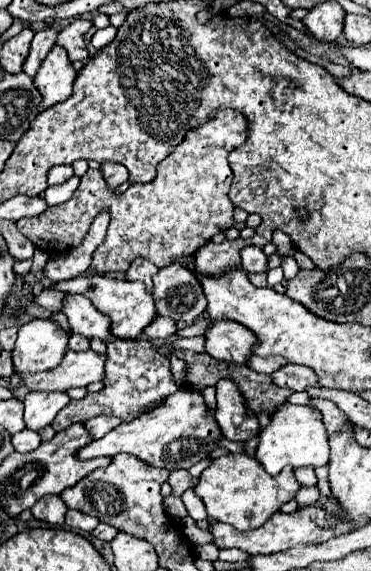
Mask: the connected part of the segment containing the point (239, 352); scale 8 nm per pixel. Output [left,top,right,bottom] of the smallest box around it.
[204,319,256,363]

